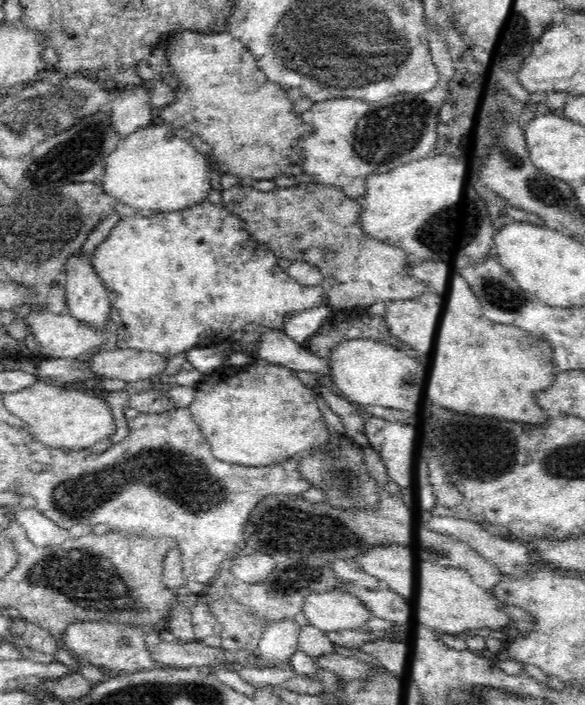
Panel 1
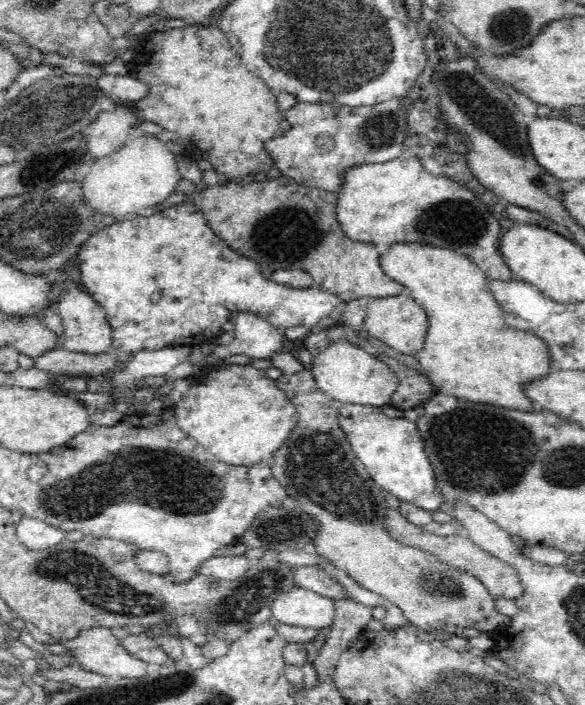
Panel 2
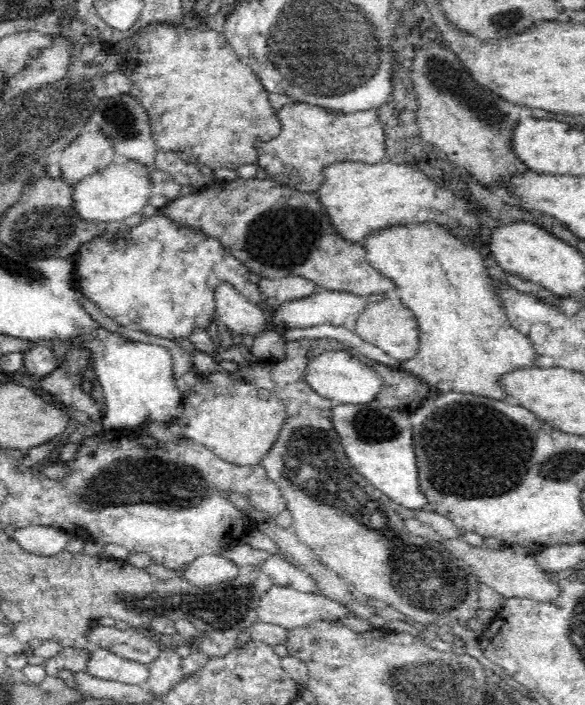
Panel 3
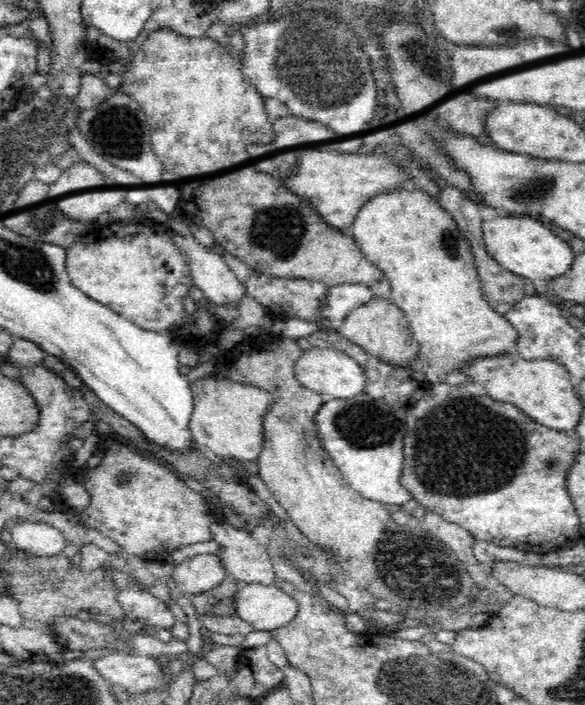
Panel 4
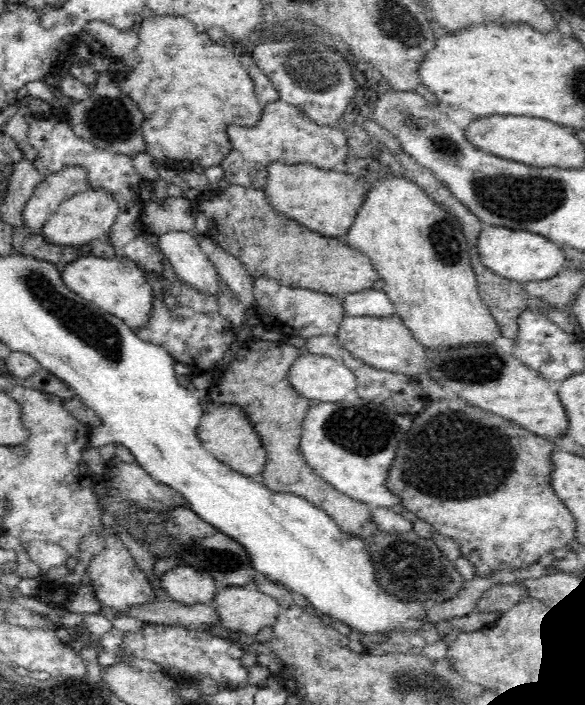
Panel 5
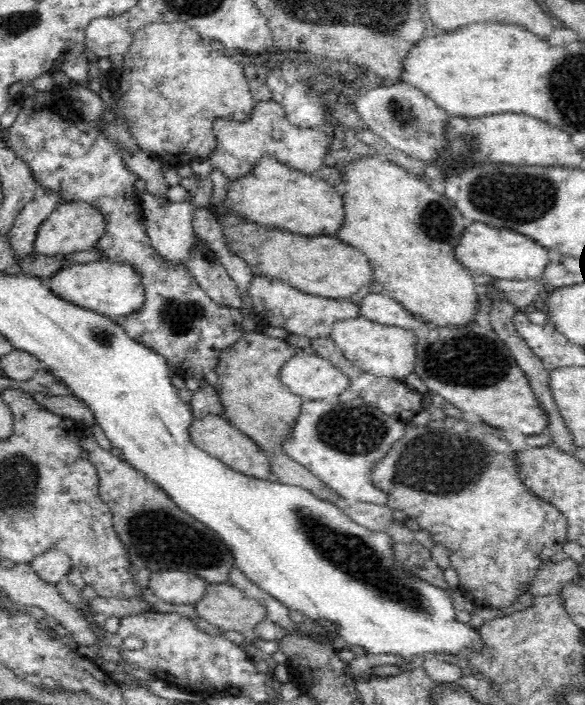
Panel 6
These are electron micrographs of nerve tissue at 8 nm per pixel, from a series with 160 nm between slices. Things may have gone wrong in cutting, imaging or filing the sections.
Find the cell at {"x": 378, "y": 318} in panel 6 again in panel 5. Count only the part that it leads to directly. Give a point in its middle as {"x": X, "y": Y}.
{"x": 370, "y": 302}

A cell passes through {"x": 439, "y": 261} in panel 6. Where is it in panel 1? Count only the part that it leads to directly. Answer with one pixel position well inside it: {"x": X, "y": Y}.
{"x": 471, "y": 366}

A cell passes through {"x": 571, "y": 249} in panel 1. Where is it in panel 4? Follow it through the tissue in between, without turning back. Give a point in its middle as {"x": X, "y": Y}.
{"x": 523, "y": 246}

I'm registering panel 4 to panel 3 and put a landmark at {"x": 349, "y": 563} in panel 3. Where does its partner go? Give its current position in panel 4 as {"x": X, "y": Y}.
{"x": 348, "y": 559}

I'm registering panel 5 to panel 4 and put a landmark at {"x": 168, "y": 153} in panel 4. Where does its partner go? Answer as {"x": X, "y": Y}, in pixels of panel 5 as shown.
{"x": 164, "y": 141}

